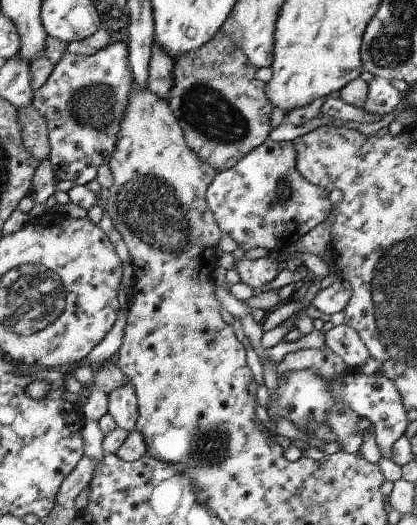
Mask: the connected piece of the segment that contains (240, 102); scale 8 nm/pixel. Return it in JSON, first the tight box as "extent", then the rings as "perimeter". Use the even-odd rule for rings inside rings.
{"extent":[167,31,271,171],"perimeter":[[[223,31],[215,33],[208,43],[195,48],[195,51],[187,51],[174,60],[174,84],[167,93],[168,103],[184,130],[189,149],[214,170],[223,171],[237,165],[249,152],[259,148],[271,131],[271,101],[267,85],[256,78],[256,71],[256,66],[249,62],[245,53],[237,49],[237,45]]]}

